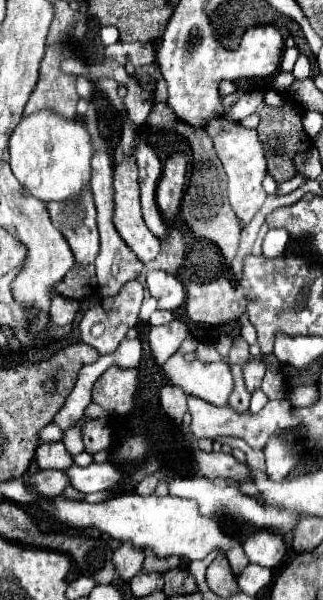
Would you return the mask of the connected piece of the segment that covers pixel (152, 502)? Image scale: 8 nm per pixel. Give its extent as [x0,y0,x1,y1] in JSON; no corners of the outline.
[35,493,249,575]

